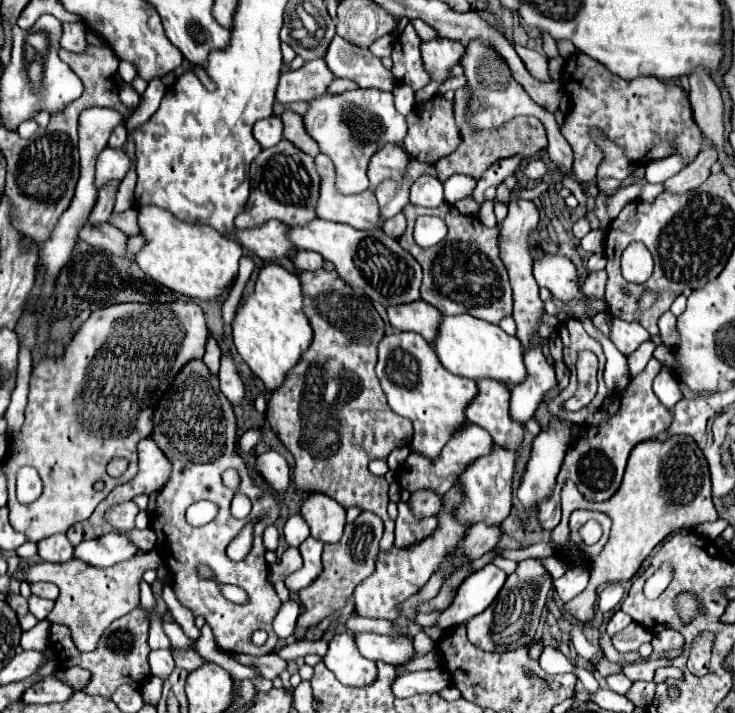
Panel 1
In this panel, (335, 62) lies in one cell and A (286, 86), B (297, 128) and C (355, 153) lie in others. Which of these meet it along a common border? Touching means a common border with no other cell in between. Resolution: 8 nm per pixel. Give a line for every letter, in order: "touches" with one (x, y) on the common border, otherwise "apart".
A: touches (331, 71)
B: apart
C: touches (377, 88)

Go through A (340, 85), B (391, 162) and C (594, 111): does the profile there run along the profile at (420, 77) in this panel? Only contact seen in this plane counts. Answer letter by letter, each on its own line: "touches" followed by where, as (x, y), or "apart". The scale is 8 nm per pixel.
A: apart
B: apart
C: apart

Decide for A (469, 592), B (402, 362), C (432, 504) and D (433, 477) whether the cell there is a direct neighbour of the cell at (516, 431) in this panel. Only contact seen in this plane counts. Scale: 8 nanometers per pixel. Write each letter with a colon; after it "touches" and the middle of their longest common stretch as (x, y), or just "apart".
A: apart
B: touches (470, 403)
C: apart
D: touches (485, 430)

